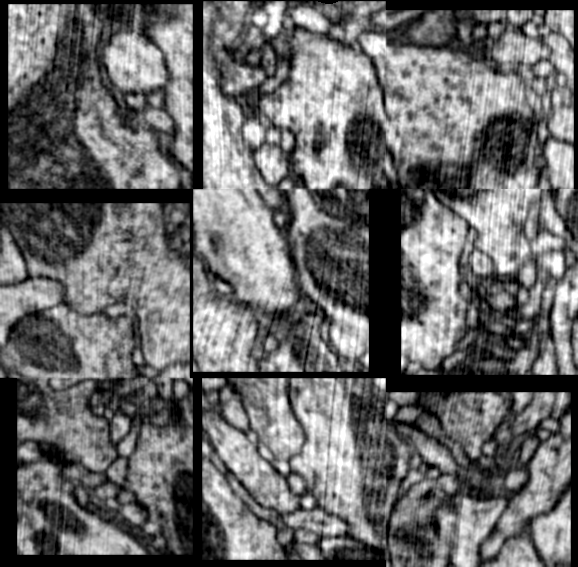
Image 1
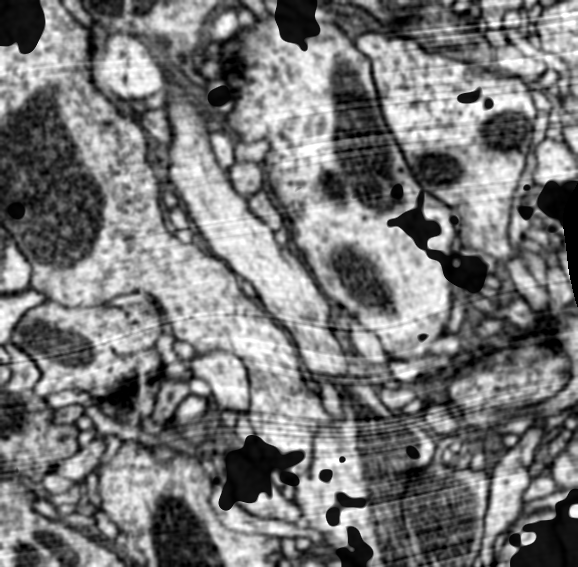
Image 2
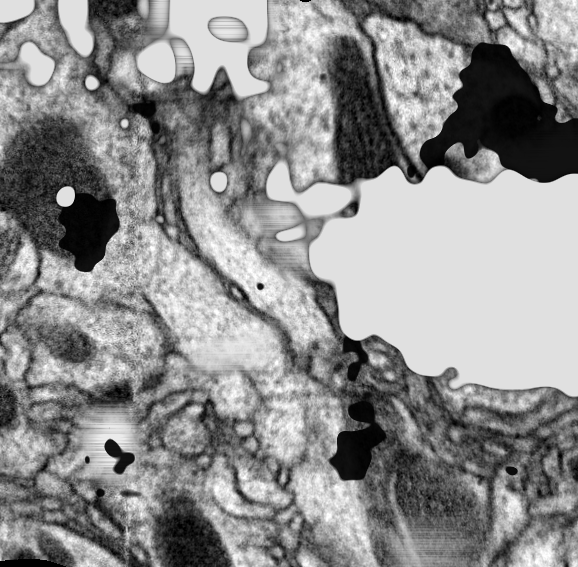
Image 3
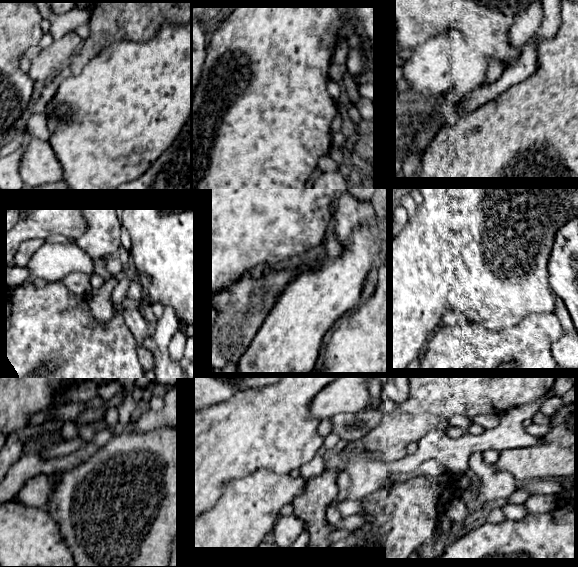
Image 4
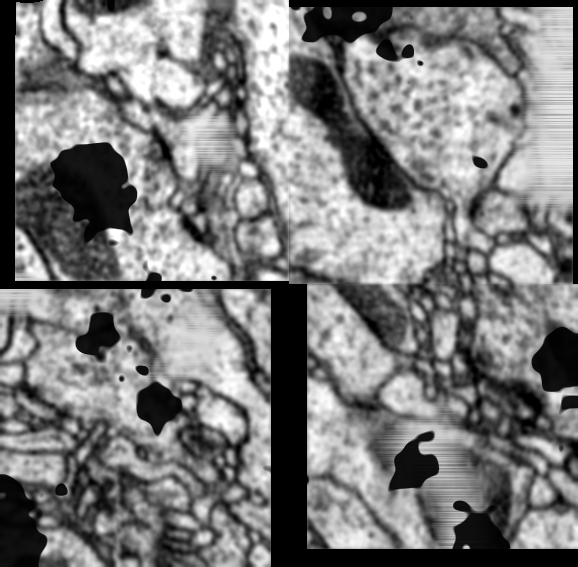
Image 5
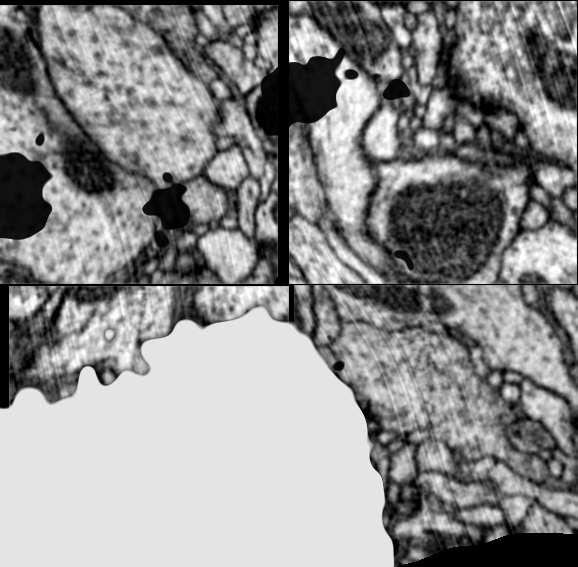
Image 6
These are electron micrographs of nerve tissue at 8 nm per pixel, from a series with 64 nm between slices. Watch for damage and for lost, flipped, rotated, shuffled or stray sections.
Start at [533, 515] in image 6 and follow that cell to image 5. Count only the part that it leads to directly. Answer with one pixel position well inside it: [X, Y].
[228, 559]

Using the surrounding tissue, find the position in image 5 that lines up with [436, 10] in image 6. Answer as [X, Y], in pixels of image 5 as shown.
[446, 285]

